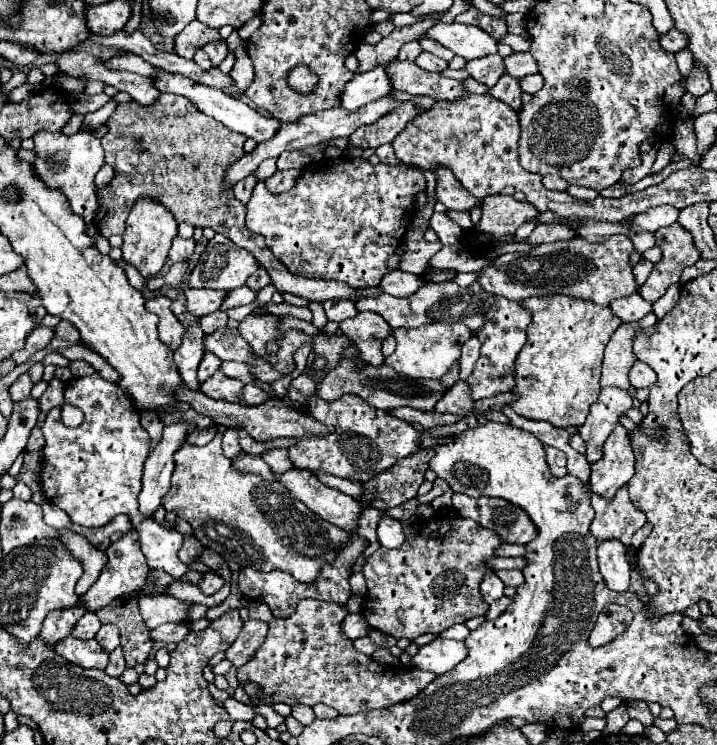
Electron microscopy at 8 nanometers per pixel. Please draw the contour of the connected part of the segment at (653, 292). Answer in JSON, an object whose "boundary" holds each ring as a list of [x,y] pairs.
{"boundary":[[[678,222],[664,226],[654,234],[656,244],[662,248],[662,260],[654,264],[652,274],[640,288],[640,296],[650,304],[654,304],[670,284],[676,284],[680,280],[684,268],[700,260],[700,252],[694,246],[692,234]]]}

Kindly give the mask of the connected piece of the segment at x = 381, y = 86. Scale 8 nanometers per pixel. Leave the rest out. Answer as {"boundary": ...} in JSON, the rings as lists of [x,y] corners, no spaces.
{"boundary":[[[382,66],[370,72],[354,74],[354,78],[346,82],[342,94],[338,96],[340,108],[344,108],[346,112],[354,112],[386,92],[390,92],[390,86],[386,86],[386,74],[382,74]]]}

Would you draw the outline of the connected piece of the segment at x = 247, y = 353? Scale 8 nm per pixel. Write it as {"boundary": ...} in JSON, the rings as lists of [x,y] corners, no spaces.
{"boundary":[[[218,328],[216,332],[202,338],[204,350],[216,354],[220,360],[248,362],[252,356],[250,344],[244,342],[236,328]]]}

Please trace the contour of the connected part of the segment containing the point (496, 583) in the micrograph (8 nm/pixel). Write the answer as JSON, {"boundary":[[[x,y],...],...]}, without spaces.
{"boundary":[[[486,574],[486,578],[480,584],[480,592],[482,592],[482,596],[484,596],[484,600],[488,604],[492,604],[494,600],[502,598],[504,596],[504,588],[506,588],[504,582],[496,574]]]}

